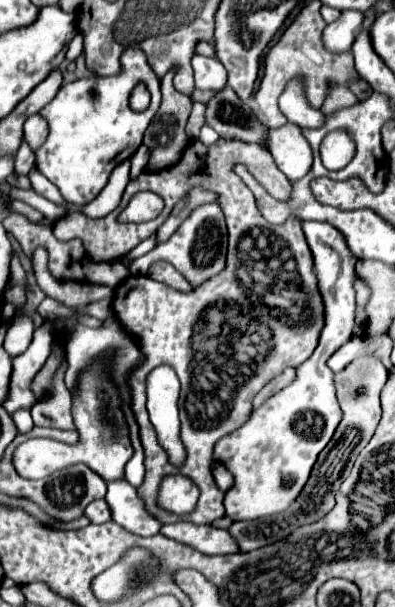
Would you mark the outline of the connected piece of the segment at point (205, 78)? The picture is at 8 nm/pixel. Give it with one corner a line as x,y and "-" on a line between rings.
194,56
192,66
194,66
196,88
220,92
226,86
226,68
220,64
220,60
206,58
206,56

